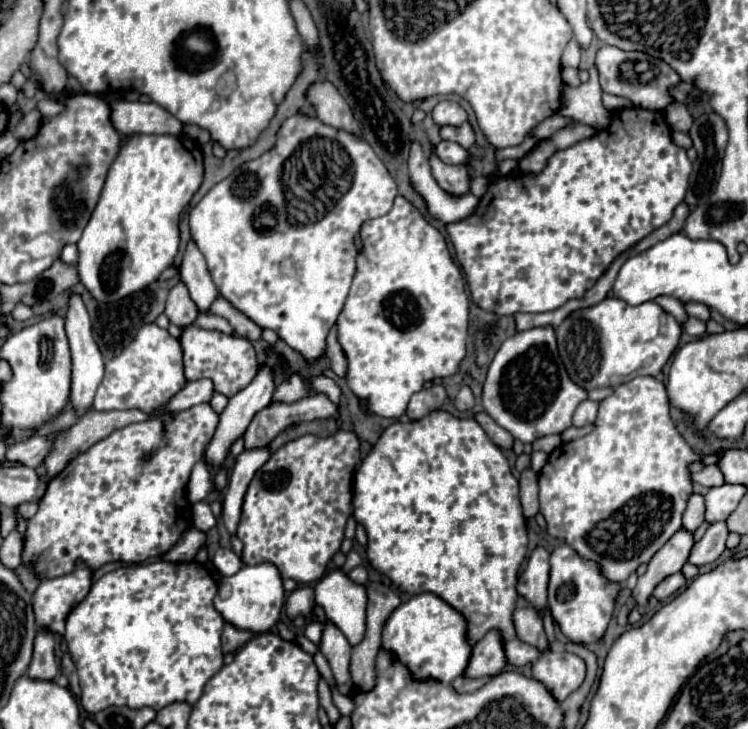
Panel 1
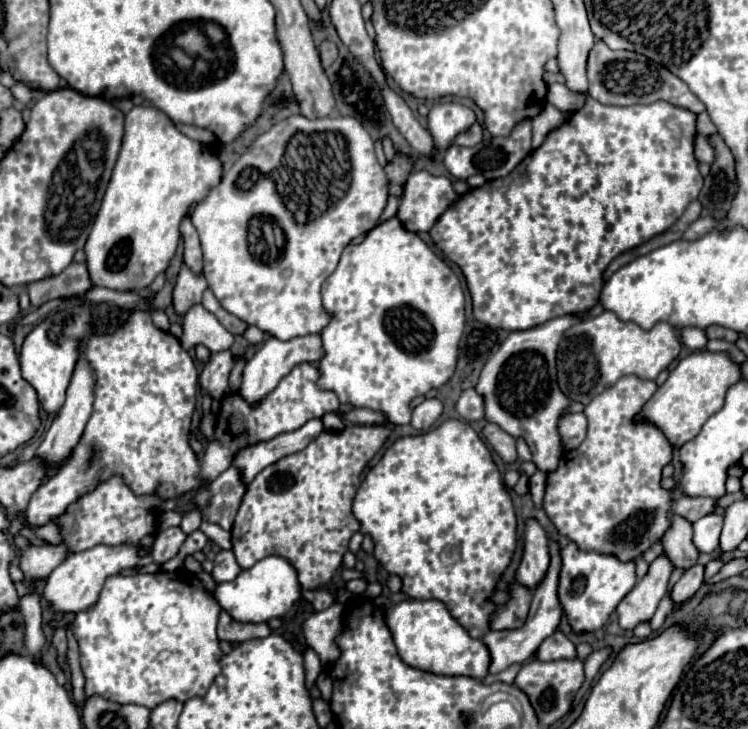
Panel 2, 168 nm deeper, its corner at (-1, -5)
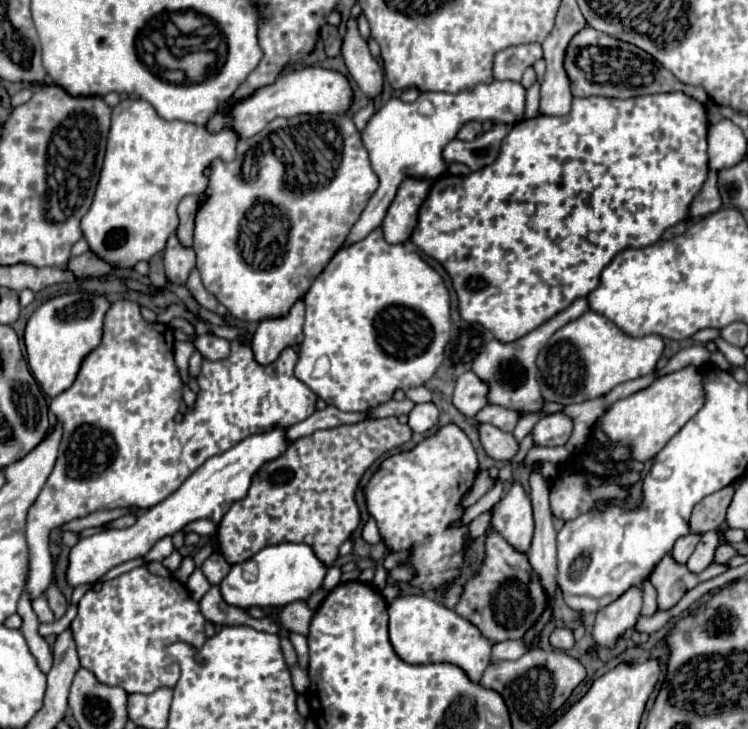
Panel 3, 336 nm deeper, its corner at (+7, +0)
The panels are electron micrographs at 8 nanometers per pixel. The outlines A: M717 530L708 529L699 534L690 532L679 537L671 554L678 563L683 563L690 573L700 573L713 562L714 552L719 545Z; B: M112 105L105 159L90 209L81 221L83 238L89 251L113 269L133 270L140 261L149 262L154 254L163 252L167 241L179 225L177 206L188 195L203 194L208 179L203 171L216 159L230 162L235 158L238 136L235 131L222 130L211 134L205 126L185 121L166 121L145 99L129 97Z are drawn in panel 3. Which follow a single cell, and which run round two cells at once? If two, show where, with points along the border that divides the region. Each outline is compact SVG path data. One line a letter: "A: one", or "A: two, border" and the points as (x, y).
A: two, border (701, 534), (700, 540), (689, 555), (686, 563)
B: one

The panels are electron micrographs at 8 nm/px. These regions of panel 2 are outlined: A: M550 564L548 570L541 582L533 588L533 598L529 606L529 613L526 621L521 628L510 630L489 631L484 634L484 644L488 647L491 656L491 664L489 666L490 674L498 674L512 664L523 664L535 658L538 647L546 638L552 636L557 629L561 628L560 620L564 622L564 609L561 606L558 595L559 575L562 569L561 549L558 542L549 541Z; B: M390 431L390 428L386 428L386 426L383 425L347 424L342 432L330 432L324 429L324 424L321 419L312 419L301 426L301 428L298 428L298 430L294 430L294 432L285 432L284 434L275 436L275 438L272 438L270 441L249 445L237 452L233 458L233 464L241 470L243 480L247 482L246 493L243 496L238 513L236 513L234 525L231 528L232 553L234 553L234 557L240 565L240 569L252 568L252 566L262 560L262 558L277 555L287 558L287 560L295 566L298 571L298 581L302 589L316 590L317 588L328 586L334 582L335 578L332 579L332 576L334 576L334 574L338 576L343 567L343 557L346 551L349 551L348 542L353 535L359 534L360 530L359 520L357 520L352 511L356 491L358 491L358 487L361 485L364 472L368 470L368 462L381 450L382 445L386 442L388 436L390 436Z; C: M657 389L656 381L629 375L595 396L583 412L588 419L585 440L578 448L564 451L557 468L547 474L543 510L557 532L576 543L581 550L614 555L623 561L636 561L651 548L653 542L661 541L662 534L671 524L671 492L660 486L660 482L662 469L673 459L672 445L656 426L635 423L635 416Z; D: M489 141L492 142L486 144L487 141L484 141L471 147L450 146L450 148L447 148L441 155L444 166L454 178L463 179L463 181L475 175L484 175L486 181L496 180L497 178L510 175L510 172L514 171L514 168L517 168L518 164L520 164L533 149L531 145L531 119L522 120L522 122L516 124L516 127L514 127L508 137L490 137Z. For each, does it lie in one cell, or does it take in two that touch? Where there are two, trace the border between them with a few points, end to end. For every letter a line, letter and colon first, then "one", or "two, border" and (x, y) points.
A: one
B: two, border (325, 430), (302, 449), (281, 457), (264, 467), (247, 483)
C: one
D: one

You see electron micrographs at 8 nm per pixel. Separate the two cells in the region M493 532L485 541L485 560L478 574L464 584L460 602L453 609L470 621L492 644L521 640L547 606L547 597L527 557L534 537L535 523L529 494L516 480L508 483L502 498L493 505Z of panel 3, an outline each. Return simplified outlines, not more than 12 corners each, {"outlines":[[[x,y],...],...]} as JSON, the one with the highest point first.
{"outlines":[[[516,480],[493,505],[491,524],[527,554],[535,523],[529,494]],[[495,530],[453,610],[492,644],[521,640],[546,594]]]}

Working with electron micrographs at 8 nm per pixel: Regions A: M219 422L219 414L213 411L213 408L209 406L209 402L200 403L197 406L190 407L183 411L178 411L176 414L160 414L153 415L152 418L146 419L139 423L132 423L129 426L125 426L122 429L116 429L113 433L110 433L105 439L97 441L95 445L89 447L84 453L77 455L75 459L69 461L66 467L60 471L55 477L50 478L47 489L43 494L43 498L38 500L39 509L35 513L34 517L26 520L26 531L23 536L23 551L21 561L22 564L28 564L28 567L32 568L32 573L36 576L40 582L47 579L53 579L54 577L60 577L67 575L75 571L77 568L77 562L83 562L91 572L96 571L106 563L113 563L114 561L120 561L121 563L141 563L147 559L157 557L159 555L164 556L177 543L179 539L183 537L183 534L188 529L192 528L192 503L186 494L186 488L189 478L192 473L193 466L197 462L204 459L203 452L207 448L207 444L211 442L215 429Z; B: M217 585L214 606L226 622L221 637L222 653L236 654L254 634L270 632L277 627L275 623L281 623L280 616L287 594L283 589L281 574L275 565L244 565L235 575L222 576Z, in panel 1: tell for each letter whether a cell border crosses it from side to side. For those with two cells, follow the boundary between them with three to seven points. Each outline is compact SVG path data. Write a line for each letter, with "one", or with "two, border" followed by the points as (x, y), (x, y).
A: one
B: two, border (226, 623), (229, 622), (237, 628), (251, 630), (254, 633)

